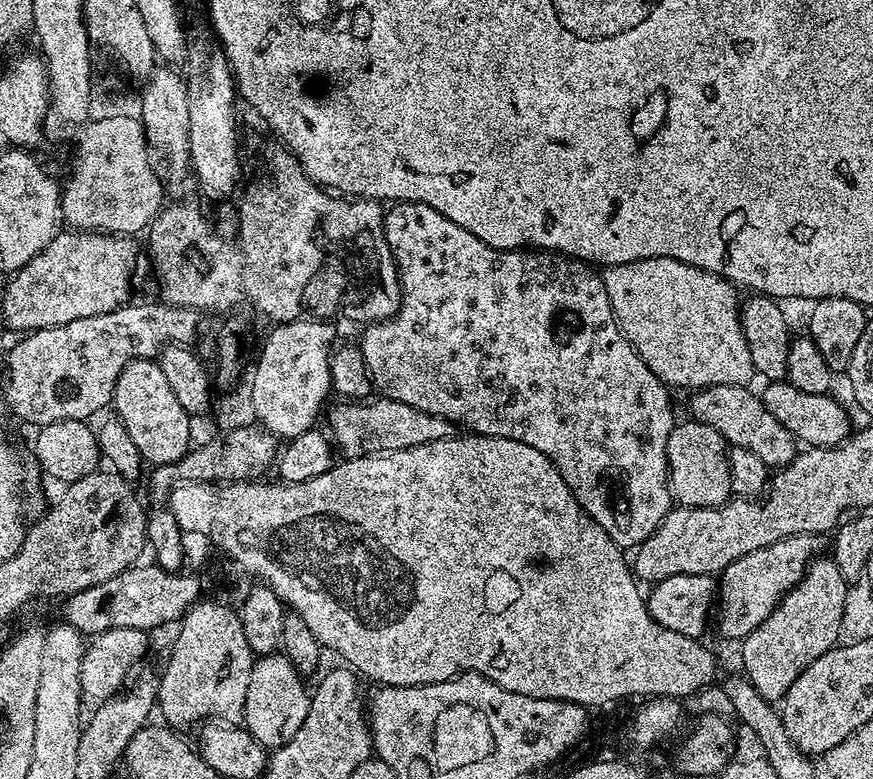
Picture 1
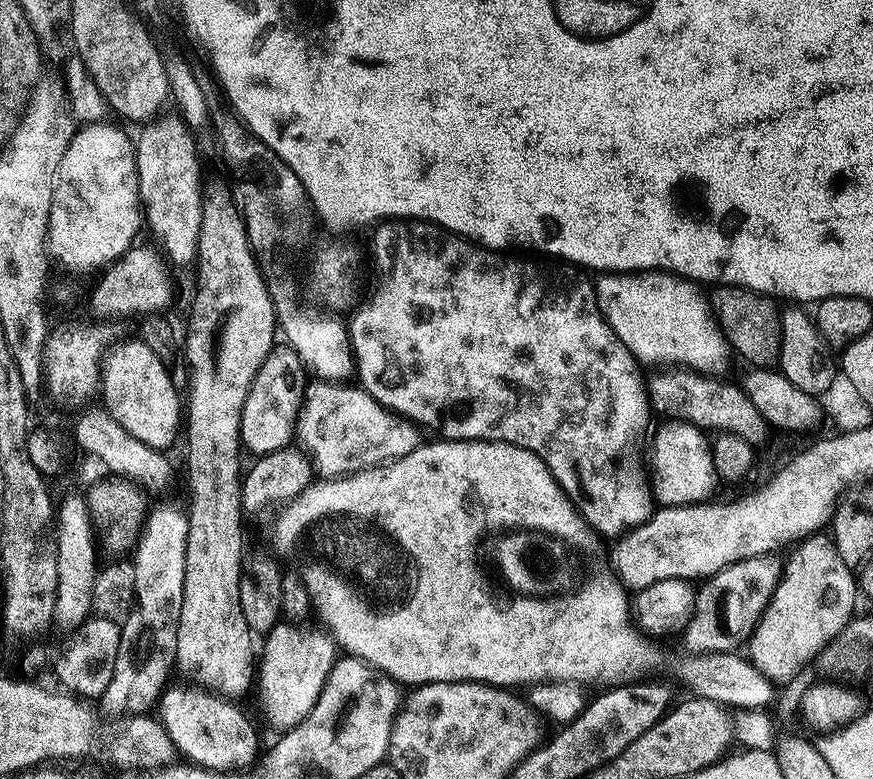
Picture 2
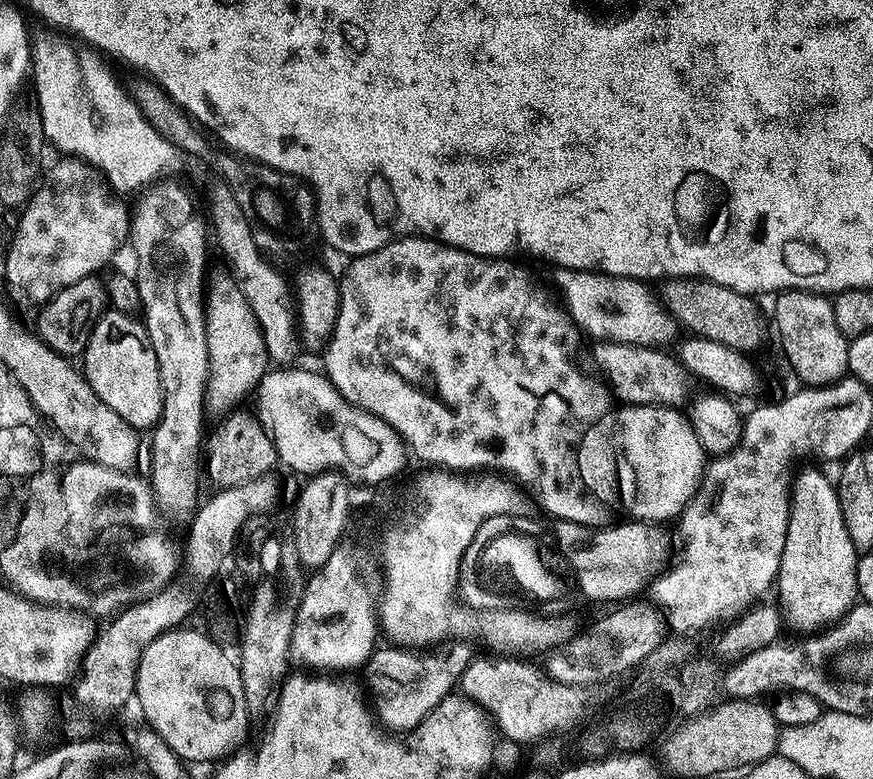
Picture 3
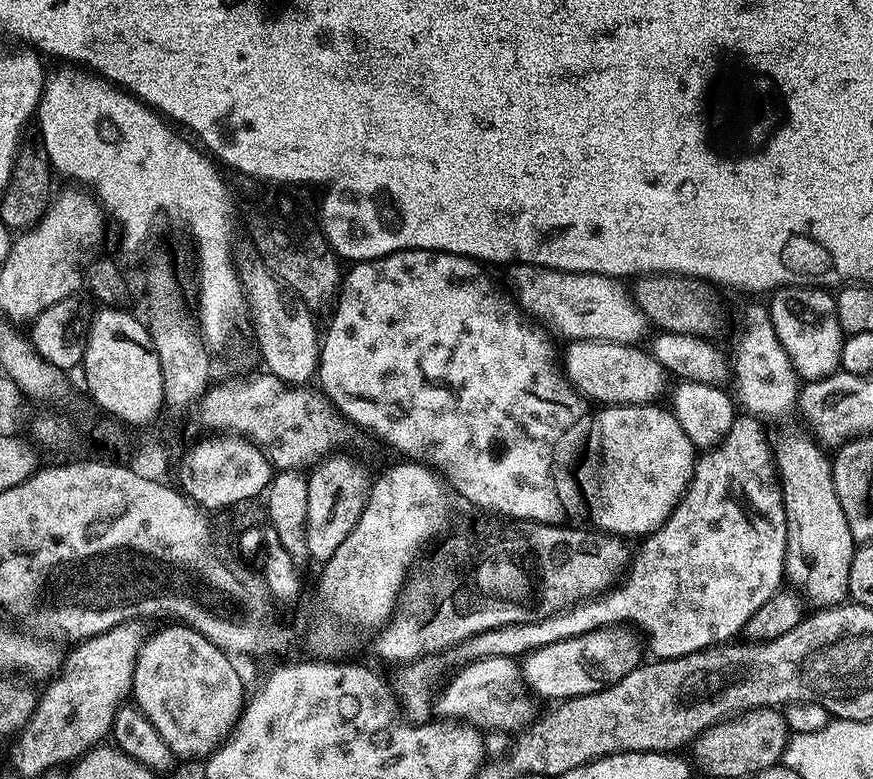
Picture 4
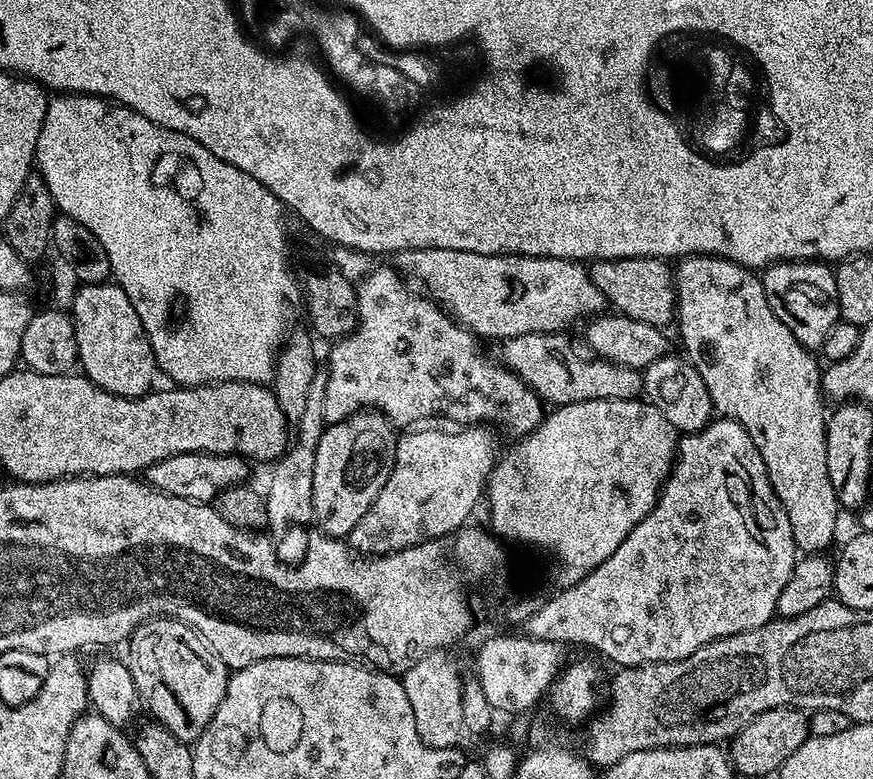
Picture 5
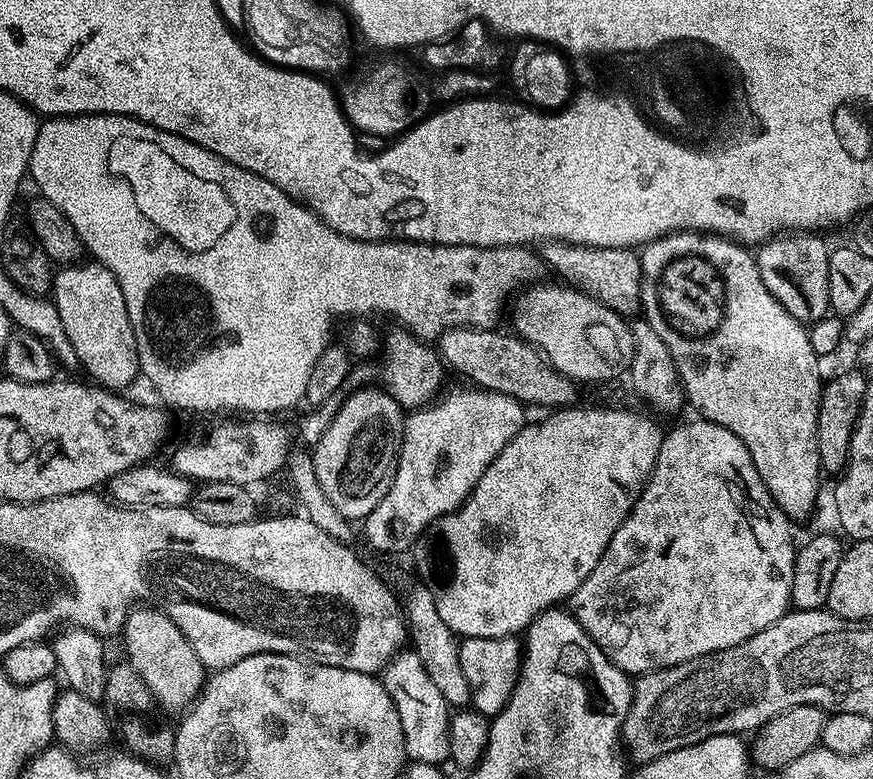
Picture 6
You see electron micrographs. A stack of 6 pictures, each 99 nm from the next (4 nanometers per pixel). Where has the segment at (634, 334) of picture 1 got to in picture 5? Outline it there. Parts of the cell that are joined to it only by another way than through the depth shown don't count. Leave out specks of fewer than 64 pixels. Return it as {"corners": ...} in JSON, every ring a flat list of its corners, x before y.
{"corners":[[415,248,409,252,397,252,394,256,397,269,409,281,417,280,431,299,435,300,457,324,464,325,485,341,503,342,521,336,546,332,559,333,579,316,592,318,603,313,606,301,598,286,594,286,589,271,583,263,549,256,487,256,441,248]]}

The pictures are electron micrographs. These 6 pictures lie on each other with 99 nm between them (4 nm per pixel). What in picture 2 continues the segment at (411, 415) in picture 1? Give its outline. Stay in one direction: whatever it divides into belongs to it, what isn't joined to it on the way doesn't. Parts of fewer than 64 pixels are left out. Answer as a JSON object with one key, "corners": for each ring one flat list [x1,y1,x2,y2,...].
{"corners":[[313,379,304,389,303,400,296,415,294,440,312,465,313,473,324,478,350,476,353,472,365,472,378,468,390,460,397,460,422,442,422,432,412,421,383,408,374,397,359,386,347,388,344,382]]}

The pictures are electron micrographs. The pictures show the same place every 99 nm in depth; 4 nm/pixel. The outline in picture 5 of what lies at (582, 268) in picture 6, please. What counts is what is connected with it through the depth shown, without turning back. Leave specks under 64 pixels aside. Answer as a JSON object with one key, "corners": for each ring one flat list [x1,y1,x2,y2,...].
{"corners":[[635,256,621,260,597,260,591,265,590,275,594,286,612,304,621,316,629,316,638,322,652,324,661,330,671,325,676,311,674,276,665,261,655,256]]}

